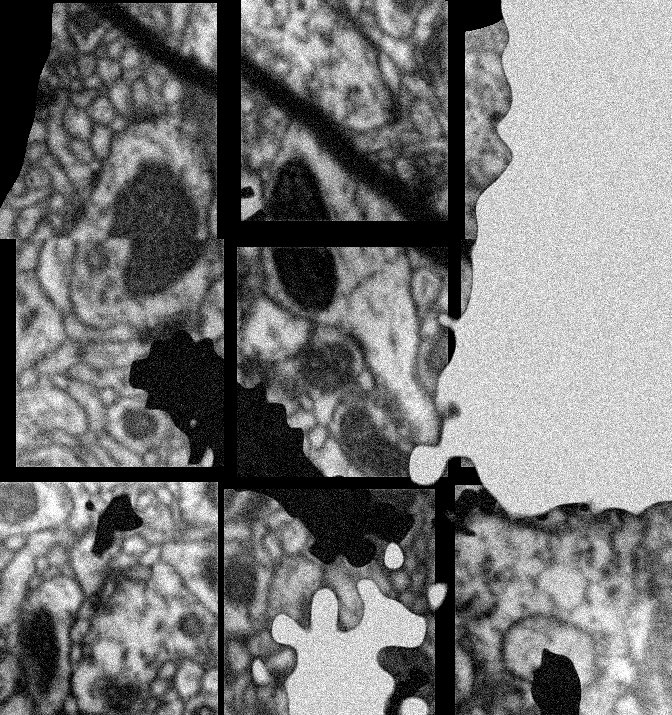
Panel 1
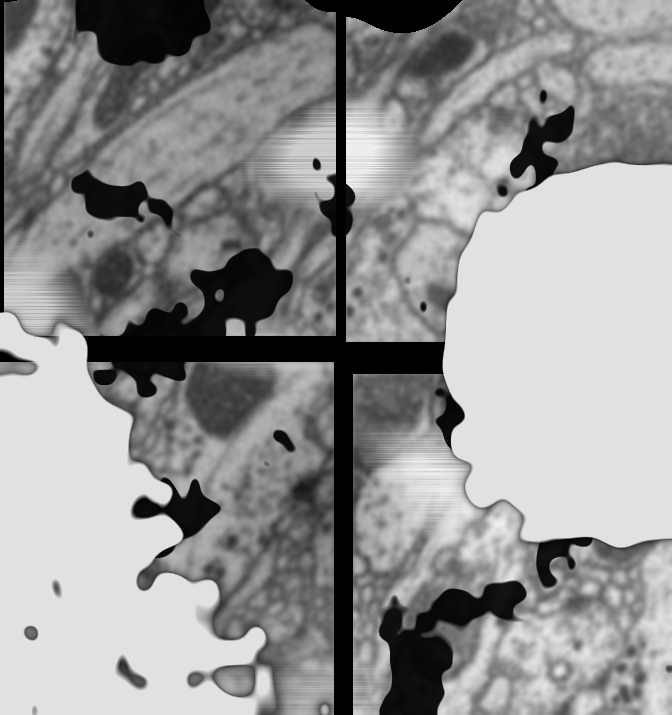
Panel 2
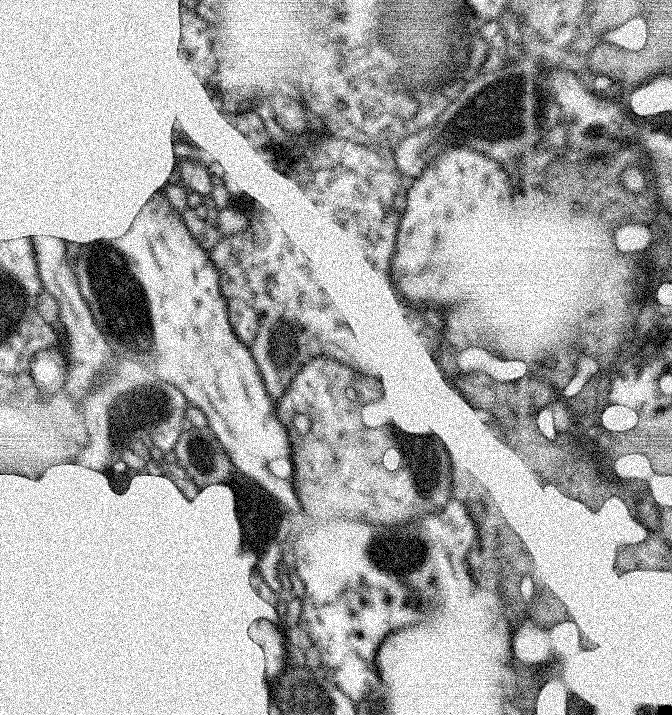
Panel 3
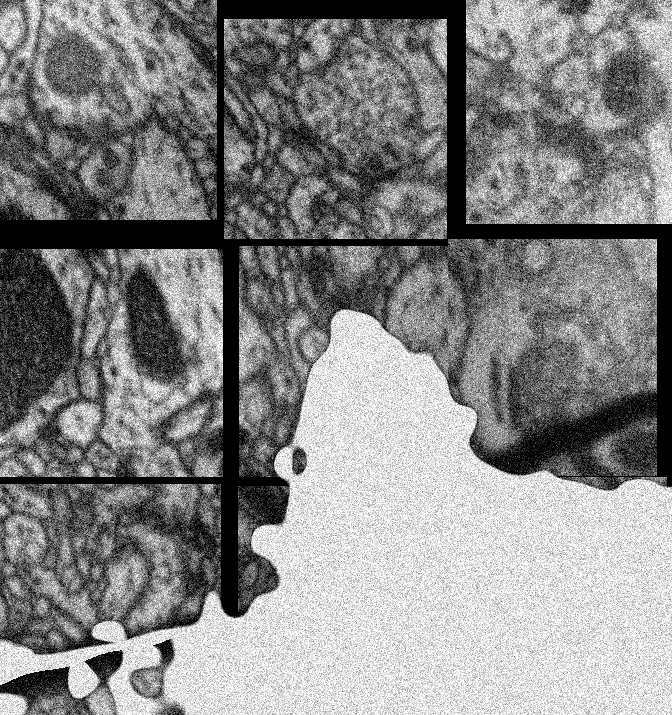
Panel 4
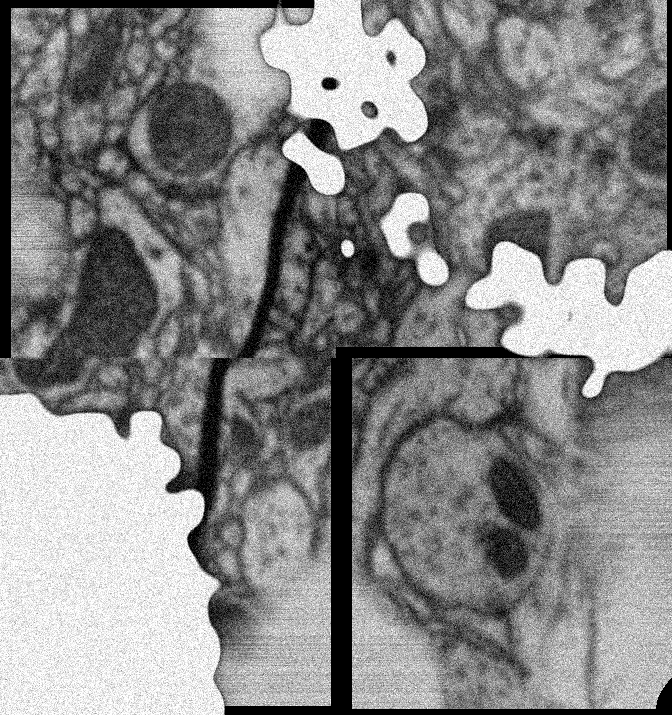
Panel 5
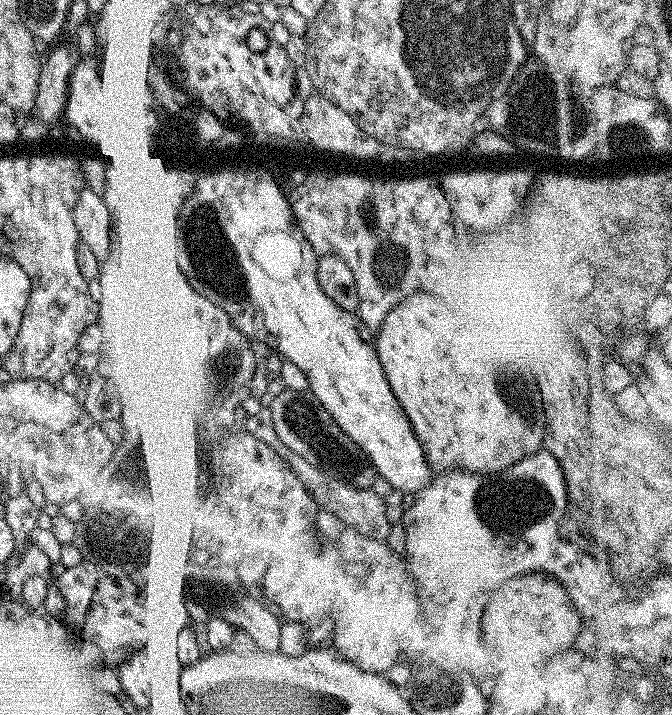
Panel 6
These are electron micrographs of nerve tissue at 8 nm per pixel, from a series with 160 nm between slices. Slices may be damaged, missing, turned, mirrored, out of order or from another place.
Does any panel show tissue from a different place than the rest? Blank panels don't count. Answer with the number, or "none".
2

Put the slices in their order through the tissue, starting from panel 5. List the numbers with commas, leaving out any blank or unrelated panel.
5, 4, 1, 3, 6

